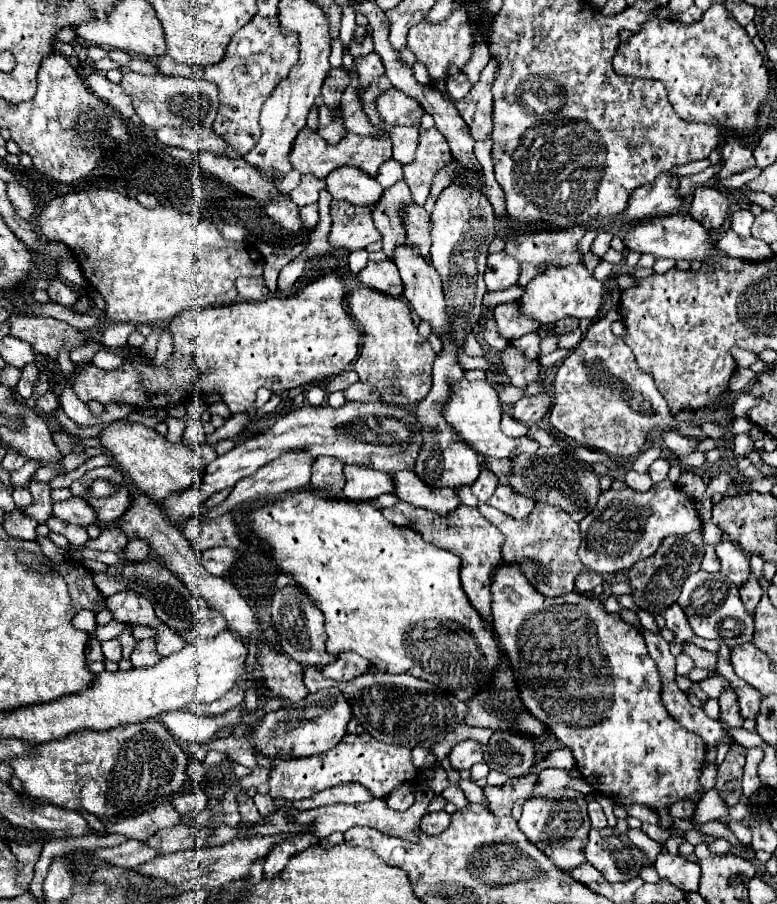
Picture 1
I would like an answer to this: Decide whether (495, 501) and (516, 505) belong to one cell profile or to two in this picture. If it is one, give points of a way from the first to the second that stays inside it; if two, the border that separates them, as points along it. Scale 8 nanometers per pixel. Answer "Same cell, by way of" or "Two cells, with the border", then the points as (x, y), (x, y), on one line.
Same cell, by way of (500, 504)

